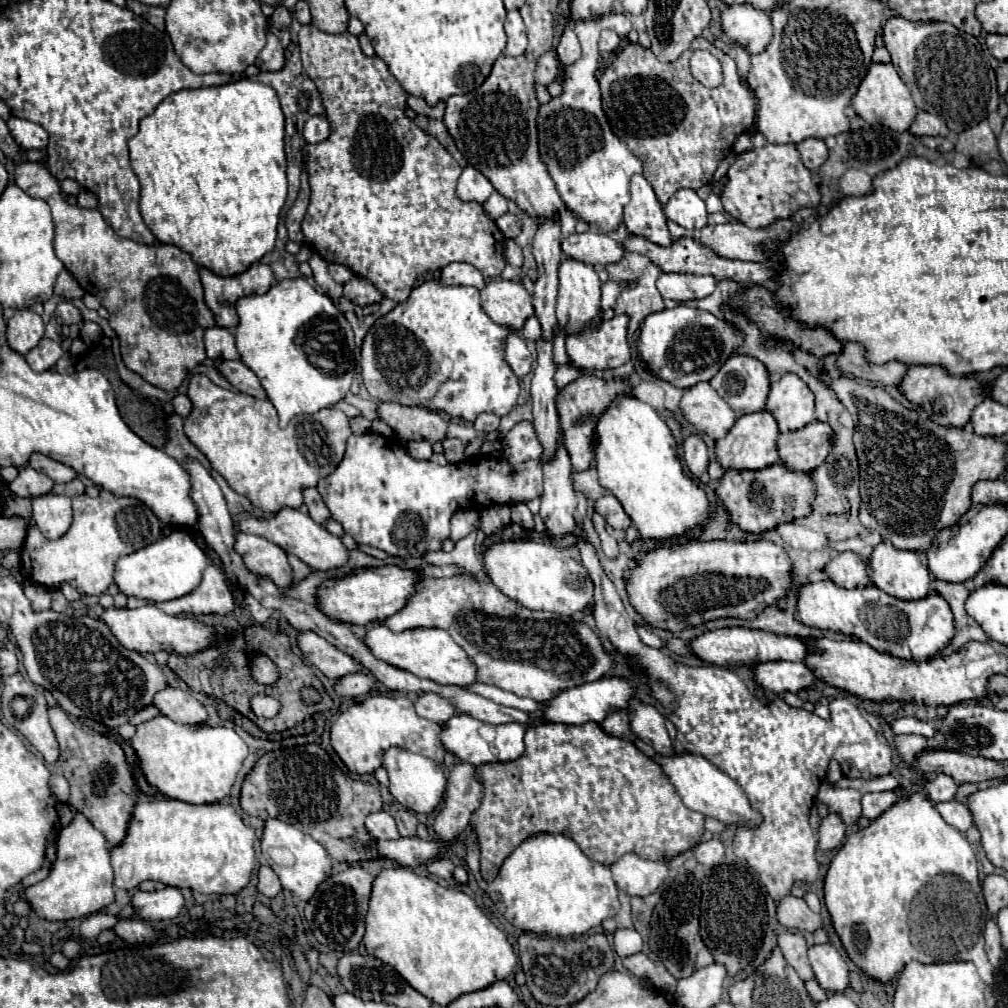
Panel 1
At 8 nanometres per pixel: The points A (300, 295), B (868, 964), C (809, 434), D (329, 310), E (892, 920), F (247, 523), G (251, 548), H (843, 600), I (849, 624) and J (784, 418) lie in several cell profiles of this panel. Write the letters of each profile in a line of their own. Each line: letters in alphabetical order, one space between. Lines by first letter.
A D
B E
C
F
G
H I
J

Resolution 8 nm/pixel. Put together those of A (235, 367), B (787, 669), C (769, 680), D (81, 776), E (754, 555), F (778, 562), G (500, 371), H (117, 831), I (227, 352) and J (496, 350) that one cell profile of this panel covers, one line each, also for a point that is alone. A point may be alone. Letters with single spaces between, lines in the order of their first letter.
A
B C
D H
E F
G J
I

